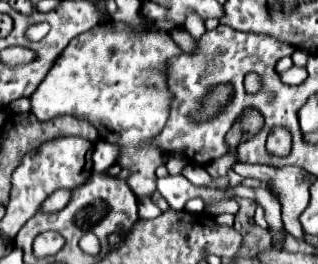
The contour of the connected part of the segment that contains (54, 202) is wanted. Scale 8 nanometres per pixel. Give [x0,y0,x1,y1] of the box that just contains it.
[41,190,73,212]

